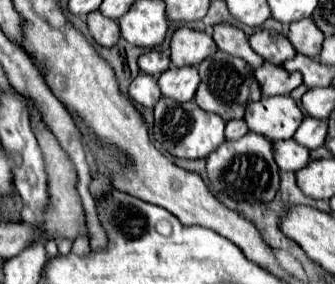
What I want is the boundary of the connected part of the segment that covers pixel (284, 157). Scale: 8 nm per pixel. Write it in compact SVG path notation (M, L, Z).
M293 139L273 141L273 153L281 171L299 171L309 163L309 149Z

